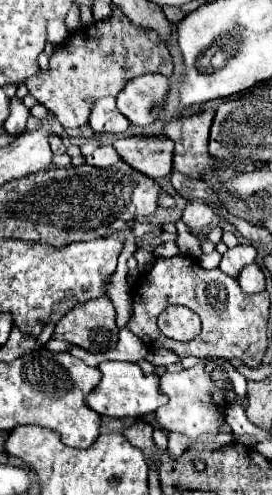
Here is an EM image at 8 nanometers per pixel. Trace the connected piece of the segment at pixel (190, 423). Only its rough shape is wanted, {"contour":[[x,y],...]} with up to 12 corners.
{"contour":[[205,365],[161,375],[157,425],[201,439],[225,421],[225,391]]}

